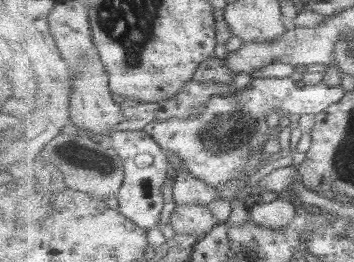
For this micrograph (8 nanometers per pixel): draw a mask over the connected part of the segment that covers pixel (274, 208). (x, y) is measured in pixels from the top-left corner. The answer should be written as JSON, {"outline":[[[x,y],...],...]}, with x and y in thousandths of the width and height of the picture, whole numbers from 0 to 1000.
{"outline":[[[780,756],[757,775],[723,771],[701,794],[712,851],[760,870],[802,870],[836,840],[833,771]]]}

